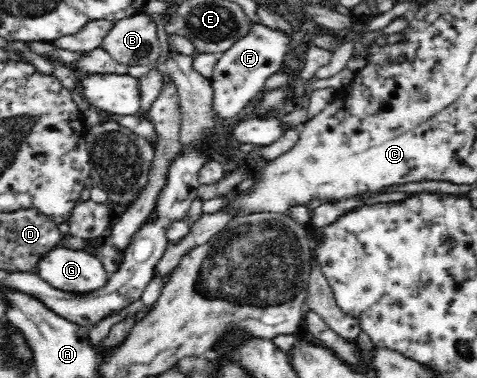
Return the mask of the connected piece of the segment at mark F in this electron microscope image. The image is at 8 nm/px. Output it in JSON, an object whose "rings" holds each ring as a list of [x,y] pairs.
{"rings":[[[248,21],[247,33],[239,38],[227,51],[218,55],[217,61],[212,69],[210,86],[212,95],[212,114],[221,121],[231,121],[237,117],[245,105],[256,97],[265,81],[280,71],[285,63],[285,55],[289,51],[291,43],[291,32],[273,29],[261,22]]]}

